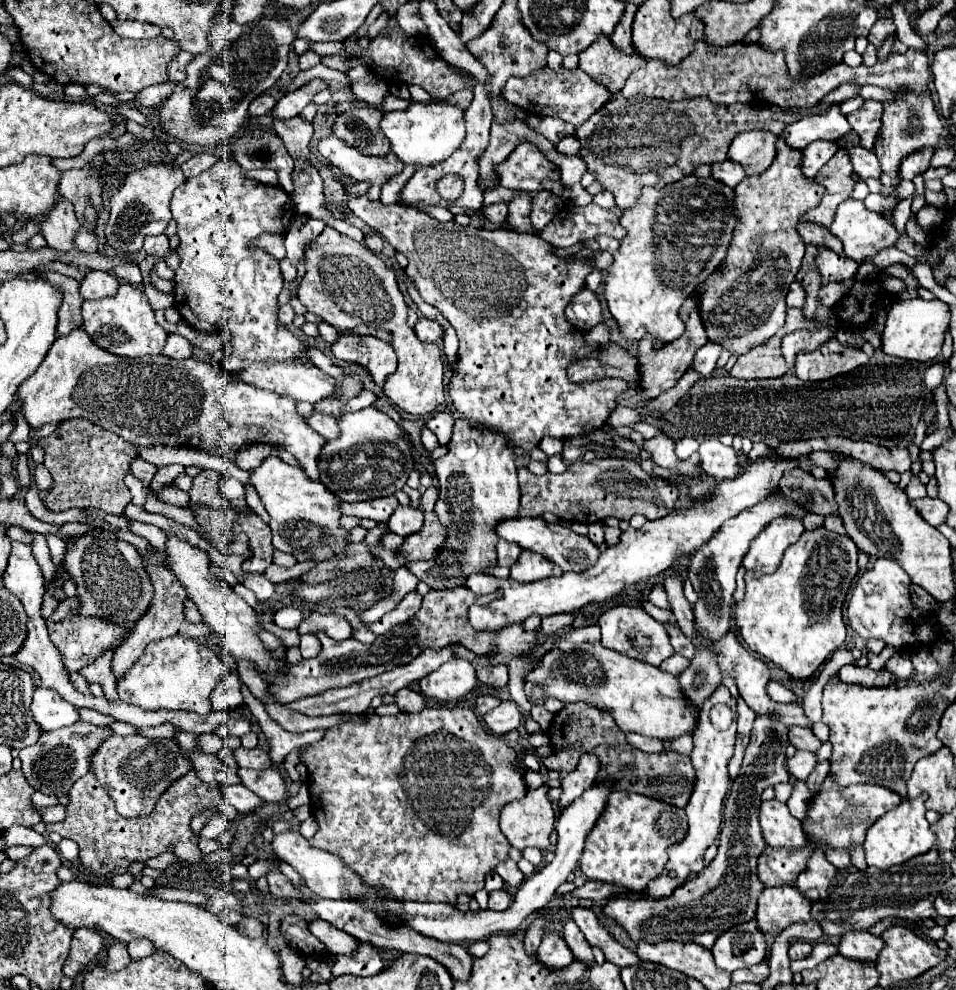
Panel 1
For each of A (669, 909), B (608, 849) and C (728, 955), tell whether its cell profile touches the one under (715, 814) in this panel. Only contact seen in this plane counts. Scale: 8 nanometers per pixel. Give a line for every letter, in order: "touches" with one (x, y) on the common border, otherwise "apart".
A: touches (676, 888)
B: touches (669, 847)
C: apart

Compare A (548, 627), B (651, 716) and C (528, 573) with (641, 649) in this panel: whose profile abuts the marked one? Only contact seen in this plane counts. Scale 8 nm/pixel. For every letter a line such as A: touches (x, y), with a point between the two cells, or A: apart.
A: apart
B: touches (622, 652)
C: apart

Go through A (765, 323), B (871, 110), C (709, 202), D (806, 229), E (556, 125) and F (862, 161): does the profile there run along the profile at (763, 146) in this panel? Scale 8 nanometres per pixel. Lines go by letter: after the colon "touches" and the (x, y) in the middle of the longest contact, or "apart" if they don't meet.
A: touches (770, 164)
B: apart
C: apart
D: apart
E: touches (745, 131)
F: apart

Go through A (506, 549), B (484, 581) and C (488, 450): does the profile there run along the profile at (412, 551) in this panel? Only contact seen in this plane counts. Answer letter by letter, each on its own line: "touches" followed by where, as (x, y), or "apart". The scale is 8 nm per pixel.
A: apart
B: apart
C: touches (424, 559)

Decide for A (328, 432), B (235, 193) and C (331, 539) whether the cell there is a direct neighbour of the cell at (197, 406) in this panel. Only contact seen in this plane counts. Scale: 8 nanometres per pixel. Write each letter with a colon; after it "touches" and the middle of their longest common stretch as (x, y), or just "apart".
A: touches (315, 431)
B: touches (223, 372)
C: touches (307, 473)

